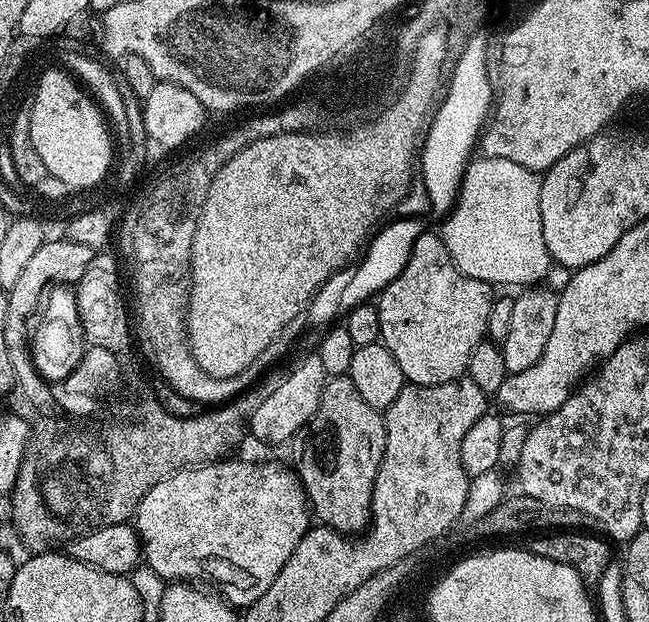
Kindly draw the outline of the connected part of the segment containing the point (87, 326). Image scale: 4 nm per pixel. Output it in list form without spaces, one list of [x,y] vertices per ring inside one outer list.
[[[108,250],[97,251],[90,258],[90,266],[86,266],[82,278],[76,281],[74,291],[85,341],[92,346],[104,346],[117,356],[123,356],[128,352],[128,344],[130,348],[130,308],[125,303],[125,293],[124,296],[120,293],[121,265],[113,253],[112,256]]]

